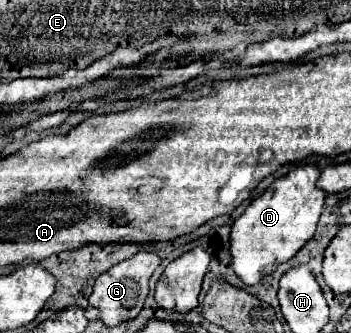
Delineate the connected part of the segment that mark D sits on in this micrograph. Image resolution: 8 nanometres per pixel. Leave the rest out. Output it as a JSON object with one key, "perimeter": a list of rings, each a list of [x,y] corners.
{"perimeter":[[[315,165],[295,167],[289,175],[275,179],[273,185],[251,205],[231,227],[233,271],[245,285],[257,285],[281,263],[289,261],[313,235],[323,209],[325,193],[315,185],[321,171]]]}

